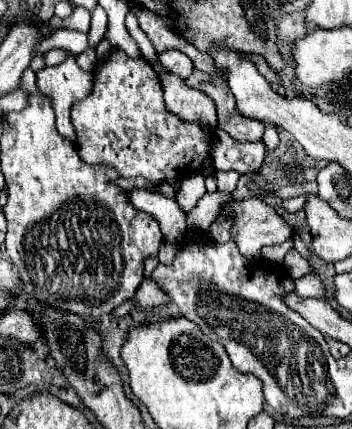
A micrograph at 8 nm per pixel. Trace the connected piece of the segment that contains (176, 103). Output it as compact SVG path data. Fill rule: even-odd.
M164 69L159 77L164 104L170 114L176 114L186 122L200 122L210 130L212 126L216 126L216 104L208 94L186 86L186 82L170 70Z

